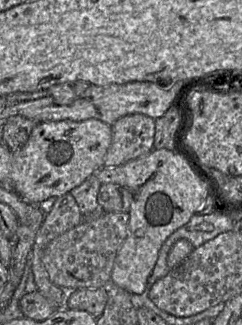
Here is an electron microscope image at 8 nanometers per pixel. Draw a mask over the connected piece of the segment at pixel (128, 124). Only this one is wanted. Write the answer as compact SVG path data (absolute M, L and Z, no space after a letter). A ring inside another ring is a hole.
M141 114L119 118L112 126L112 143L105 167L116 167L154 150L155 119Z

